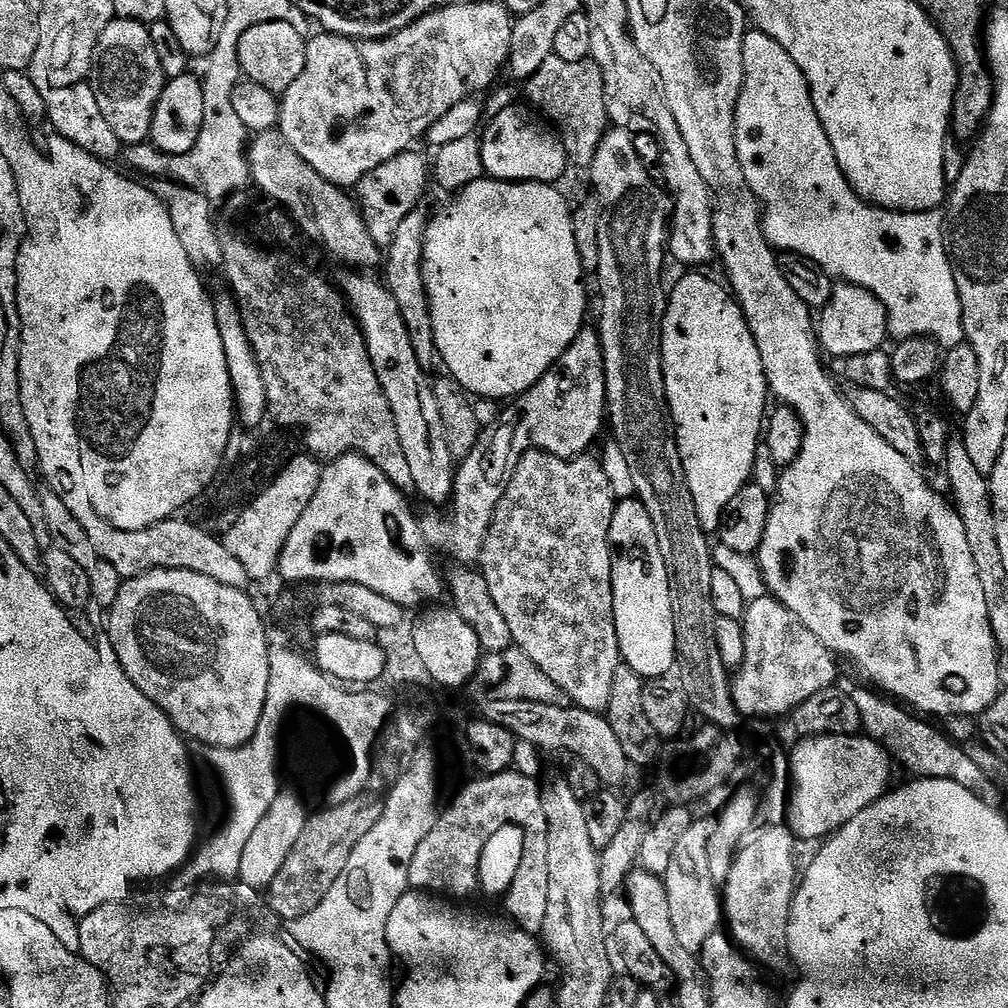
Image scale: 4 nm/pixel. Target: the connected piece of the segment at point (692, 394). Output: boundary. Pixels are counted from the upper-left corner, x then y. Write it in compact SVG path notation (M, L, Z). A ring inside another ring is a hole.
M684 276L673 288L671 285L668 308L664 311L662 338L660 339L664 389L668 399L668 409L672 412L672 426L676 430L676 445L680 451L684 477L688 480L690 494L694 498L694 510L698 510L698 522L705 532L709 534L719 533L720 519L724 517L726 506L730 506L730 498L734 498L734 494L738 494L738 490L742 490L744 485L753 479L752 467L755 464L755 452L762 443L762 433L766 428L766 413L769 411L768 400L770 401L768 379L762 370L762 354L758 354L758 346L754 342L754 334L750 334L750 326L742 314L740 305L736 303L735 296L723 283L720 284L715 284L714 281L707 280L704 276Z

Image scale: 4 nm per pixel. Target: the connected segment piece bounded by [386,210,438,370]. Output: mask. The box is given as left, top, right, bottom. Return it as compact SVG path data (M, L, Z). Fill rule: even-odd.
M415 210L402 222L401 228L393 237L386 252L386 268L388 277L386 283L390 294L394 294L394 302L398 302L398 310L402 310L402 322L406 322L406 334L410 334L410 343L414 346L414 354L418 354L418 362L431 369L432 363L437 363L438 353L434 342L434 326L430 314L430 302L424 285L424 235L429 230L430 216Z

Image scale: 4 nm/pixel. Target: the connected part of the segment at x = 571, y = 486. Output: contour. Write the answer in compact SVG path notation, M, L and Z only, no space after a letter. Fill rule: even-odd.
M529 450L519 457L515 465L516 473L511 473L507 481L504 497L498 502L496 513L492 516L492 525L488 528L488 537L484 543L484 549L480 555L478 564L482 569L482 575L486 578L486 586L490 586L490 595L498 605L498 610L506 618L506 626L510 626L512 643L520 648L558 686L558 690L564 692L565 697L575 707L588 712L603 713L610 702L610 690L614 681L614 672L622 663L620 647L618 646L618 634L614 622L614 590L612 589L612 547L610 546L610 522L614 518L614 510L618 503L614 490L610 490L610 478L606 478L606 470L599 459L577 458L575 460L560 460L557 456L551 456L548 452Z

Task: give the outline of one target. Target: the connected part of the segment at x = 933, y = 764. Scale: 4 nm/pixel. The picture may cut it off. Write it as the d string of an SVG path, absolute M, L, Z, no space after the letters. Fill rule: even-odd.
M860 688L851 693L854 706L858 706L863 731L871 740L877 740L899 767L901 764L902 767L909 768L911 775L916 778L958 782L958 786L966 786L966 790L970 790L987 804L996 806L1001 803L1000 789L994 786L994 782L990 782L990 778L986 778L986 774L982 774L982 770L978 770L978 766L974 766L974 762L970 762L963 747L959 748L954 741L947 740L938 729L926 724L928 722L925 719L885 698L879 691L868 688Z

